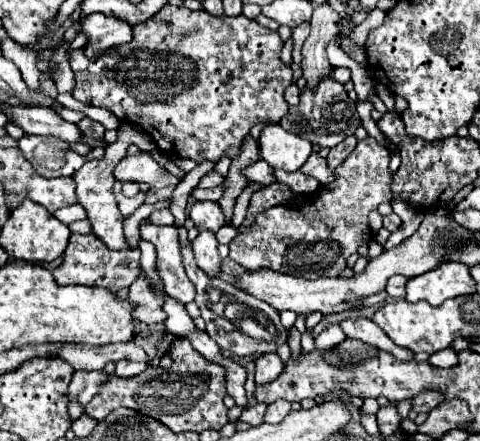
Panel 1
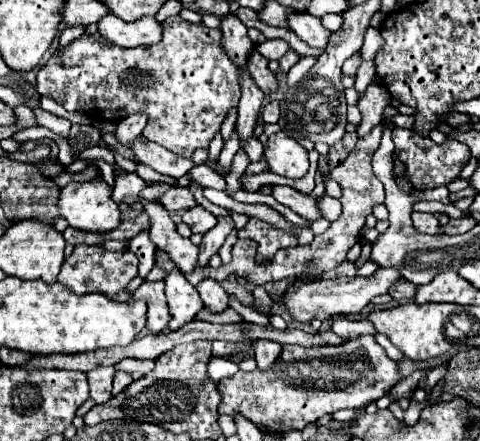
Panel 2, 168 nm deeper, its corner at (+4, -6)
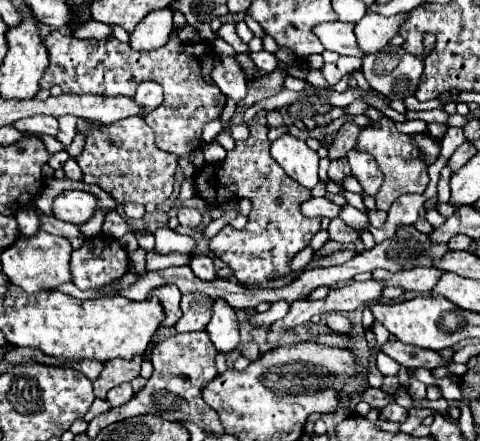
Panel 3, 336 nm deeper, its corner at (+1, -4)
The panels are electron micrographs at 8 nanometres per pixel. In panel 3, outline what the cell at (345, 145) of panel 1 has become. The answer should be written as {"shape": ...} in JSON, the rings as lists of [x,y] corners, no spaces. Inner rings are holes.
{"shape":[[[345,121],[345,123],[341,125],[341,129],[339,129],[339,131],[335,133],[335,137],[333,137],[333,143],[331,143],[331,147],[329,147],[329,159],[333,161],[333,159],[337,159],[337,157],[345,157],[345,155],[353,149],[353,145],[357,143],[357,133],[359,133],[357,123]]]}

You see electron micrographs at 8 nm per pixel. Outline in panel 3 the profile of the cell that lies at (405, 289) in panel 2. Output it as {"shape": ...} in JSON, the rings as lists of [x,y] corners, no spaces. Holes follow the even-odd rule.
{"shape":[[[413,267],[409,271],[399,273],[385,273],[383,269],[373,271],[373,279],[385,281],[387,285],[399,285],[405,287],[405,291],[417,291],[417,293],[431,293],[441,275],[443,271],[435,267]]]}

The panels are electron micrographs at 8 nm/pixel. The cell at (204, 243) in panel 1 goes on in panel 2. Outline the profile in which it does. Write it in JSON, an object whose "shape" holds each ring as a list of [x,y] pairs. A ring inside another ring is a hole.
{"shape":[[[204,279],[204,281],[200,281],[200,283],[196,285],[196,289],[198,289],[204,305],[206,305],[212,313],[220,313],[220,311],[224,311],[224,309],[228,307],[228,295],[226,295],[226,291],[220,287],[218,281],[214,281],[214,279]]]}

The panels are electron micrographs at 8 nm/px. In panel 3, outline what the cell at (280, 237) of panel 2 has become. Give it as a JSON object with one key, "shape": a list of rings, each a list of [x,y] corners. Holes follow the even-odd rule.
{"shape":[[[251,125],[249,137],[237,141],[235,149],[227,151],[223,161],[205,163],[195,173],[195,191],[199,197],[249,197],[251,201],[251,213],[243,231],[237,231],[237,235],[215,235],[209,241],[211,253],[219,255],[243,285],[261,285],[287,277],[291,273],[291,259],[321,229],[321,217],[305,217],[299,209],[303,201],[311,199],[311,191],[285,177],[285,171],[269,155],[271,141],[267,133],[267,125]]]}

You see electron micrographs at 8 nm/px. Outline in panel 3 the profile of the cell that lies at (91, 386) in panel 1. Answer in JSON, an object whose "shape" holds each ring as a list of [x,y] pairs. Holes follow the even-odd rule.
{"shape":[[[135,357],[133,361],[113,359],[113,361],[105,363],[105,369],[99,375],[99,379],[93,381],[95,397],[105,399],[109,389],[113,389],[113,387],[117,387],[121,383],[131,383],[133,379],[137,379],[139,371],[141,371],[141,363],[143,363],[143,357]]]}

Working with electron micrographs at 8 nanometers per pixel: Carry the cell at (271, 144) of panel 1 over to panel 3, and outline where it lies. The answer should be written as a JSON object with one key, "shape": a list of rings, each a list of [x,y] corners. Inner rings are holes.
{"shape":[[[283,135],[271,145],[271,157],[285,169],[285,173],[299,181],[299,185],[313,189],[319,183],[319,155],[307,147],[305,141]]]}

